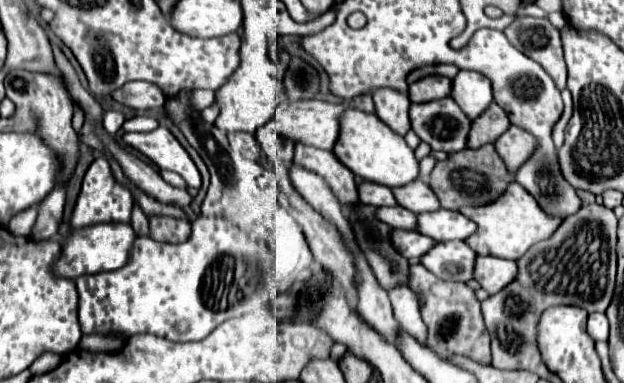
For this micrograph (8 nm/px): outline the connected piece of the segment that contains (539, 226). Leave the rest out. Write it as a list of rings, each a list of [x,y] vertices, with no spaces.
[[[511,182],[505,194],[499,196],[499,200],[479,208],[465,206],[463,210],[459,208],[459,212],[477,224],[475,234],[471,234],[471,238],[467,238],[465,242],[479,256],[497,256],[507,260],[519,260],[535,242],[549,238],[561,224],[561,218],[543,214],[535,198],[531,198],[531,194],[527,194],[527,190],[523,190],[523,186],[519,186],[517,182]]]

